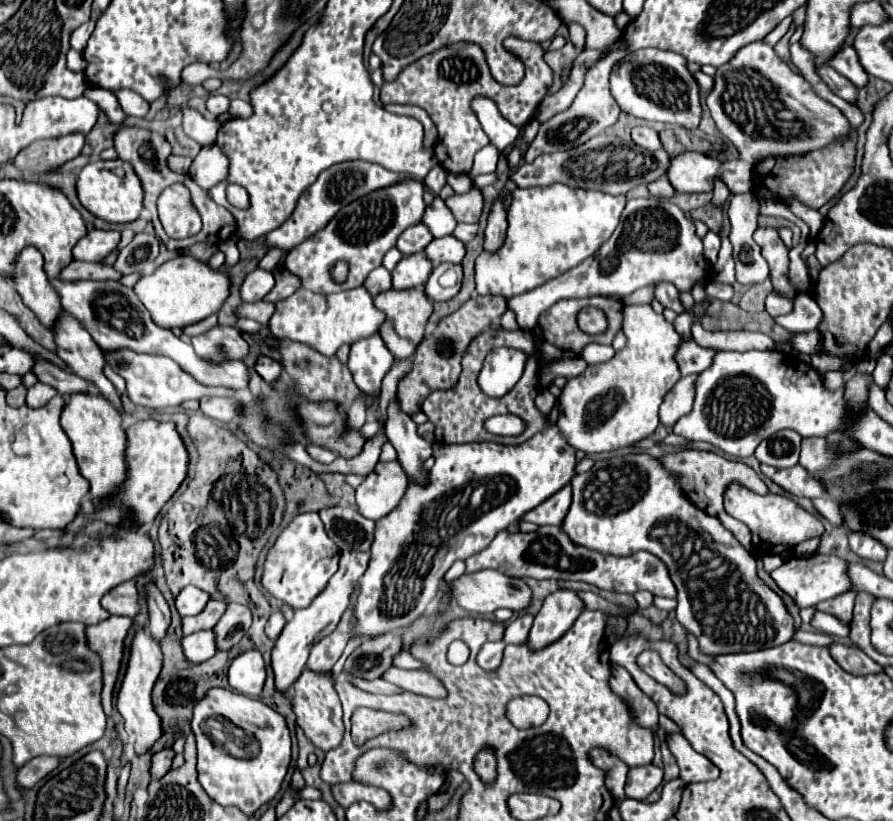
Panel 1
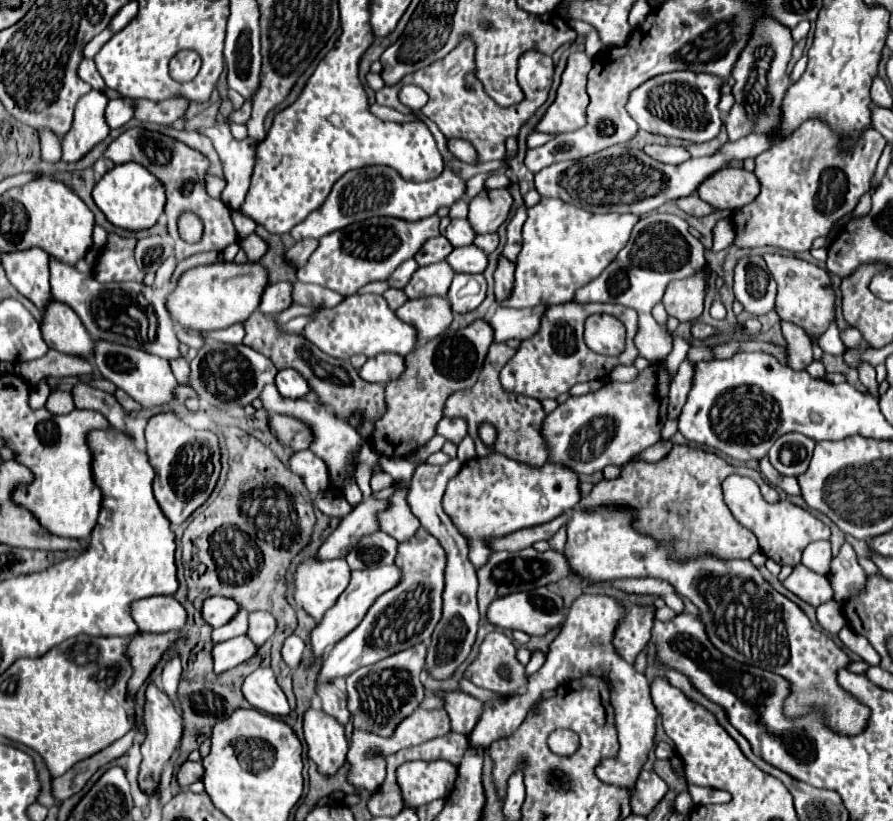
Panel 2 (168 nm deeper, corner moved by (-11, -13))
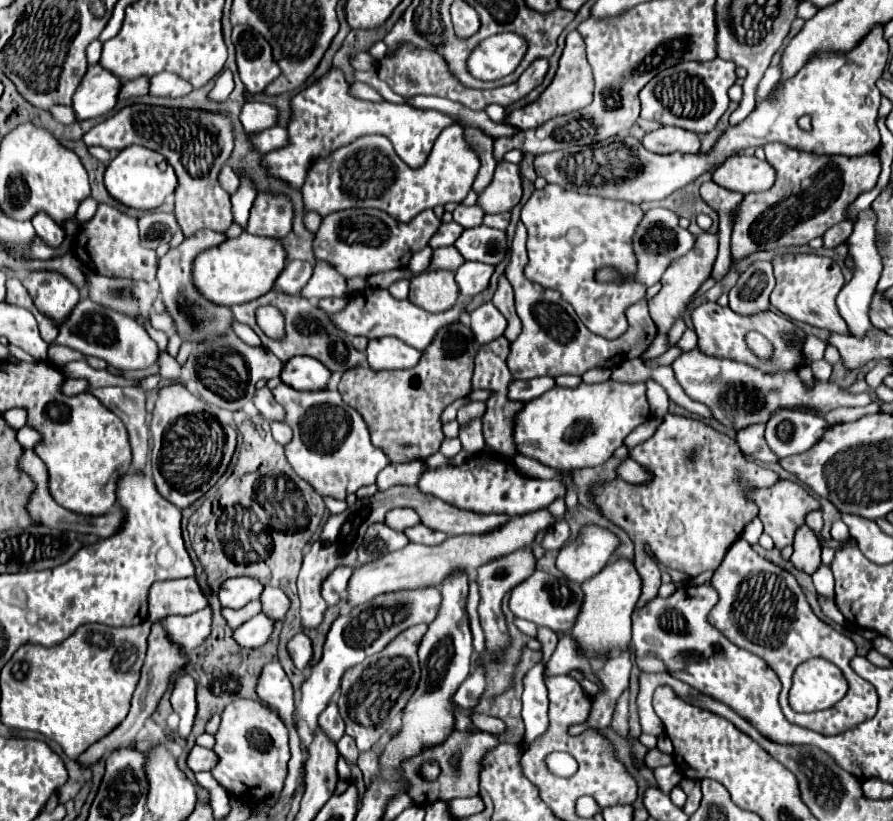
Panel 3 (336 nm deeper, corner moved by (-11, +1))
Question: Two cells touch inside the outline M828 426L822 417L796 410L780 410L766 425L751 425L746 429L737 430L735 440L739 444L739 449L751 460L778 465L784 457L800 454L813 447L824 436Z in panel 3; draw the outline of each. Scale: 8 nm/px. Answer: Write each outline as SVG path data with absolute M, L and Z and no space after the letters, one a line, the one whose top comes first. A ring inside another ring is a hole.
M780 410L765 425L768 447L779 458L813 447L828 429L824 418L796 410Z
M751 425L746 429L737 430L736 442L739 444L739 449L751 458L751 460L757 460L757 462L773 463L778 465L781 458L773 453L768 447L768 442L765 438L765 425Z

